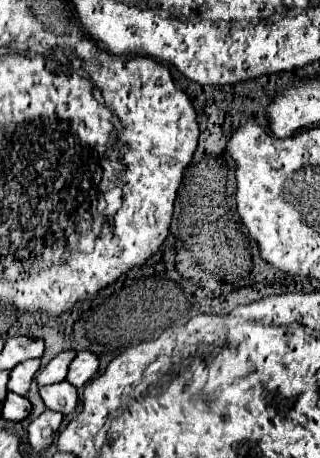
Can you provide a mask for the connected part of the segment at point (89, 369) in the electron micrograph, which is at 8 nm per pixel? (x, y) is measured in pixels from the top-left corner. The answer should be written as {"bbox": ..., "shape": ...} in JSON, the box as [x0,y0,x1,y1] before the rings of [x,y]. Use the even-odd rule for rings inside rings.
{"bbox":[67,352,99,388],"shape":[[[77,352],[77,356],[73,358],[73,362],[69,364],[69,372],[67,372],[67,382],[73,384],[75,388],[81,388],[85,382],[89,382],[99,368],[99,360],[95,354],[91,352]]]}

